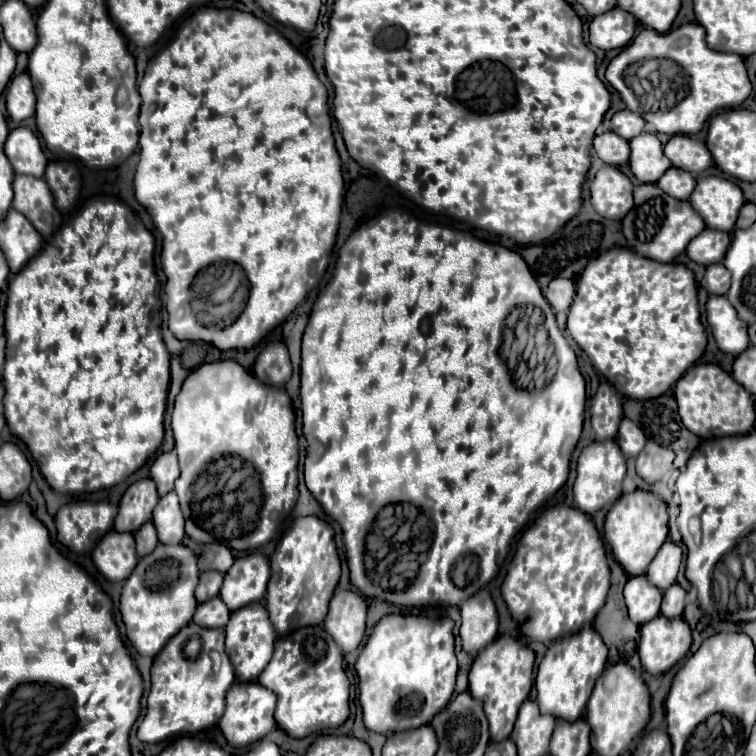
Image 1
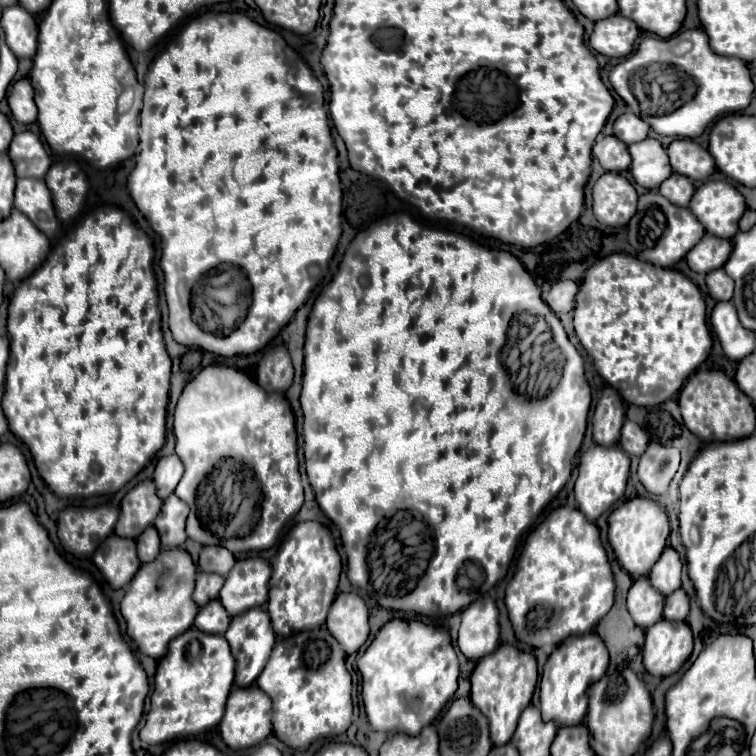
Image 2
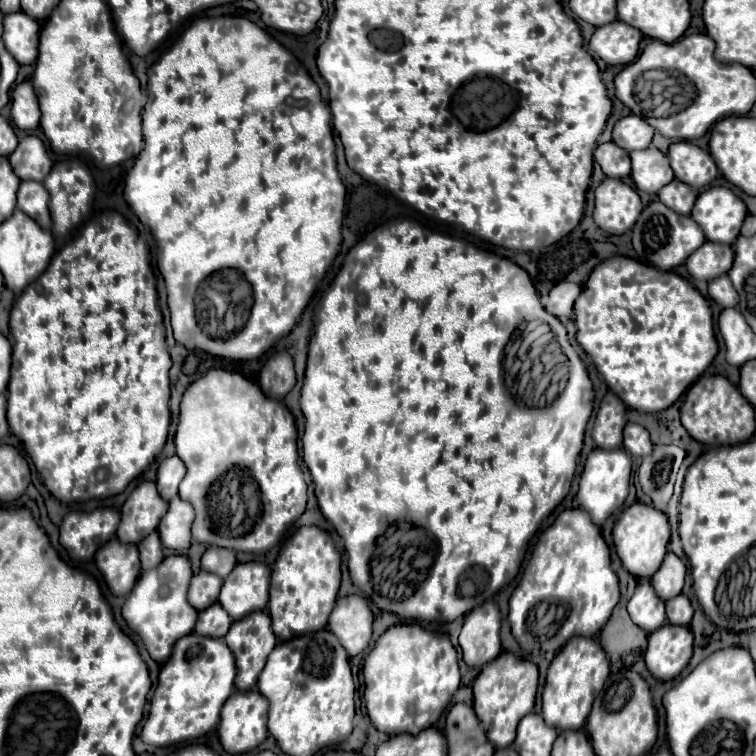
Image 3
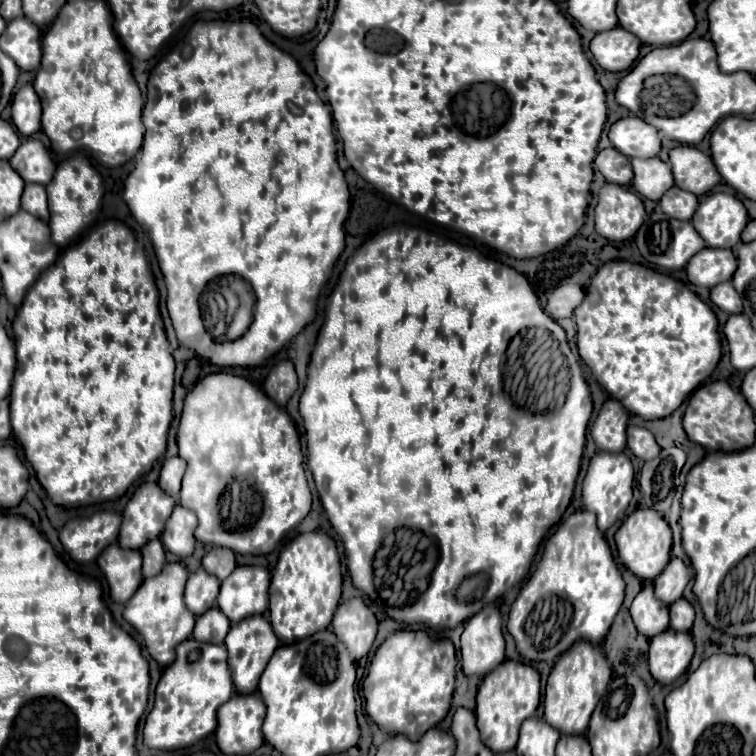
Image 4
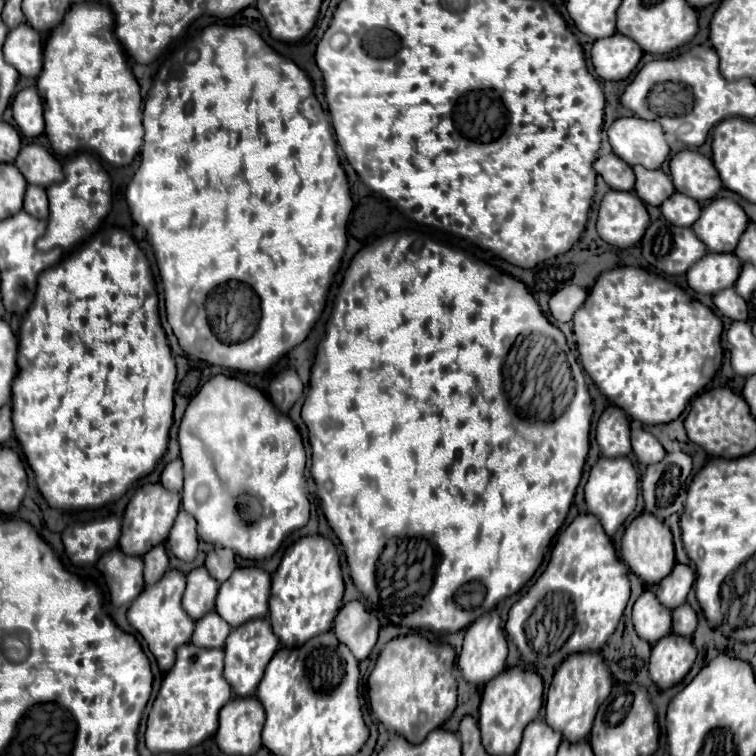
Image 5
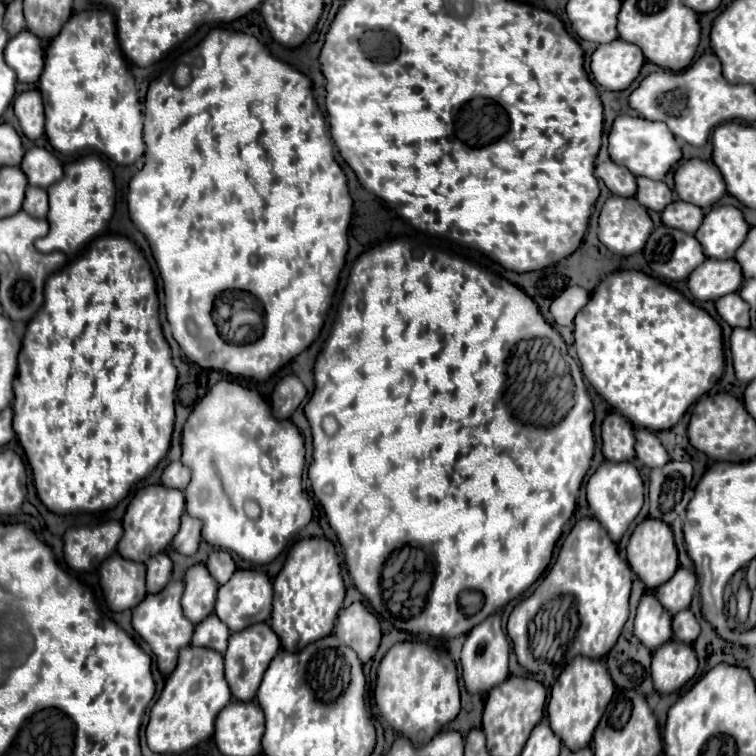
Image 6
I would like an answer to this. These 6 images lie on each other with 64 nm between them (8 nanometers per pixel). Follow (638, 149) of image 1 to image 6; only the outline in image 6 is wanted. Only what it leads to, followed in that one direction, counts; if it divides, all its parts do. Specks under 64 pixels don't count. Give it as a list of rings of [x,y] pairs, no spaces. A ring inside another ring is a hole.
[[[638,178],[638,192],[636,200],[646,210],[662,212],[672,202],[672,190],[666,186],[666,182],[654,182],[650,178]]]

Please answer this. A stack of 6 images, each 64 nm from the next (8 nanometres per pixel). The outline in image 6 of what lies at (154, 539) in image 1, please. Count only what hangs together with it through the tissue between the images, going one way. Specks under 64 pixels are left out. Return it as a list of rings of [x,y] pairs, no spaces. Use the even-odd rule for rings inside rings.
[[[156,554],[146,562],[146,568],[148,568],[146,572],[148,594],[156,594],[172,578],[172,560],[166,554]]]

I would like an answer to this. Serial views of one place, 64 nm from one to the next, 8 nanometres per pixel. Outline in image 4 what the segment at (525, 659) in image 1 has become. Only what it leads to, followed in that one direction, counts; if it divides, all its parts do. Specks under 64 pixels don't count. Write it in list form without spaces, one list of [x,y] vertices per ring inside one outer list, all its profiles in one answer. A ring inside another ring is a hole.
[[[506,660],[504,664],[500,664],[494,672],[490,672],[482,680],[478,688],[476,718],[484,744],[488,744],[488,748],[492,748],[494,754],[514,750],[520,724],[528,716],[536,714],[538,704],[540,704],[540,674],[536,672],[536,668],[514,660]]]

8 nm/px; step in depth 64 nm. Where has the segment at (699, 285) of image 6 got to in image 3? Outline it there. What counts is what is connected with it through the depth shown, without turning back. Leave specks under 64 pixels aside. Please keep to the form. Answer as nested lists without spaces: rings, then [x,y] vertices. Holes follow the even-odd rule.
[[[704,242],[690,258],[686,260],[688,274],[698,280],[716,280],[716,276],[728,274],[734,262],[734,250],[726,244]]]

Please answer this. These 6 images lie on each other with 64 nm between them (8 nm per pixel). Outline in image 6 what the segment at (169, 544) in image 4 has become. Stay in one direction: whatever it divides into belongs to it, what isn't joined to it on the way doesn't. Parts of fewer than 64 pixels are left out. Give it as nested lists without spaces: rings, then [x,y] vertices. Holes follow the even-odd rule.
[[[184,514],[182,516],[182,524],[180,524],[180,530],[172,542],[174,550],[184,554],[184,556],[192,556],[198,552],[198,546],[200,546],[200,540],[202,540],[202,524],[200,520]]]

